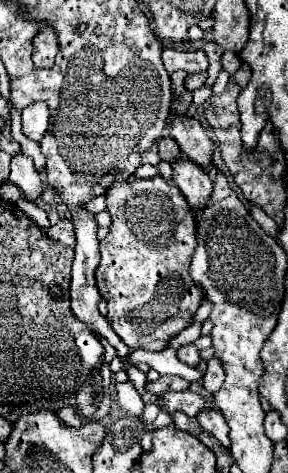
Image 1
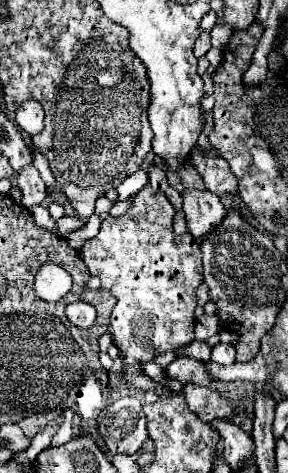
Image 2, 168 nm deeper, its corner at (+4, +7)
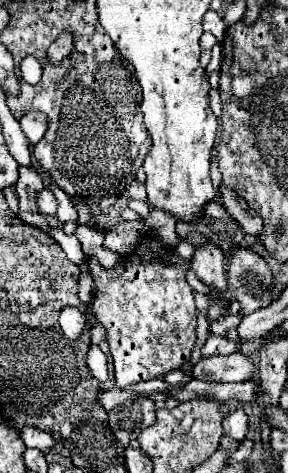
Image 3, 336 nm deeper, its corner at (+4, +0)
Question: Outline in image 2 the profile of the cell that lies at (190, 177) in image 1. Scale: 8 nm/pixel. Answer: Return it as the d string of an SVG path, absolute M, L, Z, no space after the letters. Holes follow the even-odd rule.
M186 189L182 201L188 231L194 239L202 239L204 235L208 235L226 215L220 197L216 197L208 189Z

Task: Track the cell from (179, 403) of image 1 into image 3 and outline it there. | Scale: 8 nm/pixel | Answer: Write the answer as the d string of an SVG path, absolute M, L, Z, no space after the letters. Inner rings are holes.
M238 408L224 418L222 426L224 426L224 434L232 436L234 440L242 440L248 432L248 416L242 408Z

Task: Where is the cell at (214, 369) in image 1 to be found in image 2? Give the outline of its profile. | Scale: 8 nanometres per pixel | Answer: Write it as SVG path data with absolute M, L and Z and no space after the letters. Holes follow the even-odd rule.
M216 345L216 347L212 347L210 359L220 365L232 365L234 363L234 347L232 345Z

